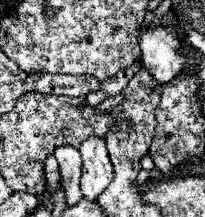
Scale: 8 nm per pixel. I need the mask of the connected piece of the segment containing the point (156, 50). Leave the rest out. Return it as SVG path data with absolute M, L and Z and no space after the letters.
M162 25L140 31L140 49L144 69L148 69L160 85L170 83L184 67L186 53L180 39Z

